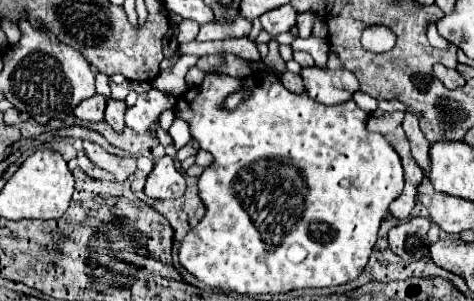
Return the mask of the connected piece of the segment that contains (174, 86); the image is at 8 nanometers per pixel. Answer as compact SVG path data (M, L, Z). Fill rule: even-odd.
M181 56L174 66L161 71L152 81L152 85L164 93L173 94L175 97L181 96L188 90L185 75L191 66L195 66L197 60L197 56Z

